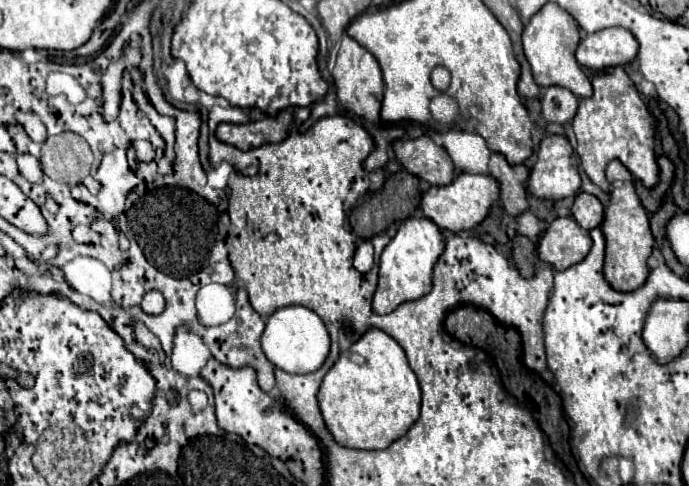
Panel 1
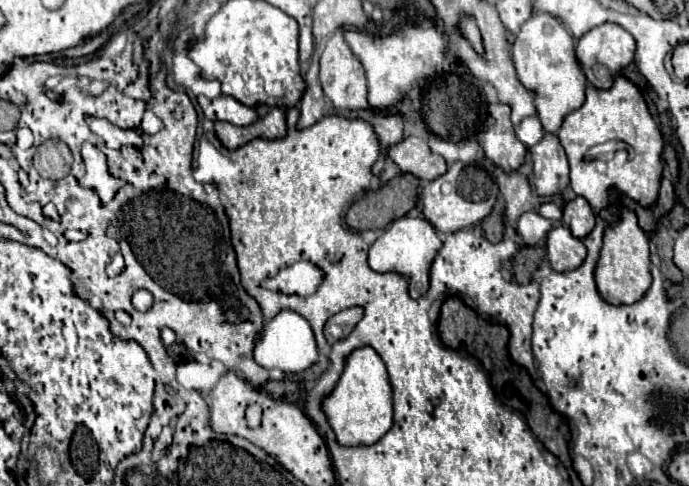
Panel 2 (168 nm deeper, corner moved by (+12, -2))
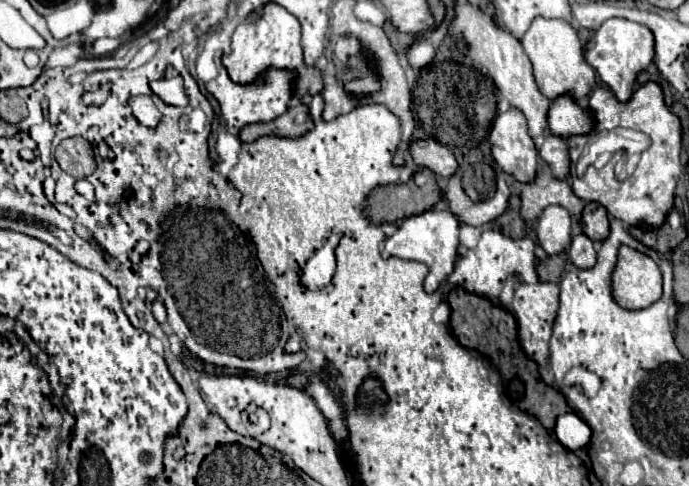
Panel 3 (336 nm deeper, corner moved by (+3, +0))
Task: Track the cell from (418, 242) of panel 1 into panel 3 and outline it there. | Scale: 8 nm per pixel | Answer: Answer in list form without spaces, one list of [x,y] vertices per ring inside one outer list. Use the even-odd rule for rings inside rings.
[[[427,210],[417,216],[409,216],[403,220],[403,224],[397,228],[393,236],[389,236],[383,242],[383,258],[397,256],[405,260],[417,260],[429,266],[429,276],[425,278],[425,290],[435,292],[437,286],[453,272],[453,264],[457,260],[457,248],[459,248],[459,226],[461,222],[453,216],[449,210]]]

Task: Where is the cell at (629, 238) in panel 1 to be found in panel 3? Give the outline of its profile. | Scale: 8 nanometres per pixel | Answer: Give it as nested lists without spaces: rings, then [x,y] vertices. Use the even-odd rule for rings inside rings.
[[[621,246],[613,272],[613,298],[627,310],[641,310],[661,298],[661,270],[645,254]]]

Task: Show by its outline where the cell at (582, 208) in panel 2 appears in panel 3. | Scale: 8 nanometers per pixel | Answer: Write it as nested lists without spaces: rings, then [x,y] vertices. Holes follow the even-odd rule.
[[[589,202],[583,210],[583,216],[581,216],[581,230],[593,242],[603,242],[609,236],[607,210],[597,202]]]

